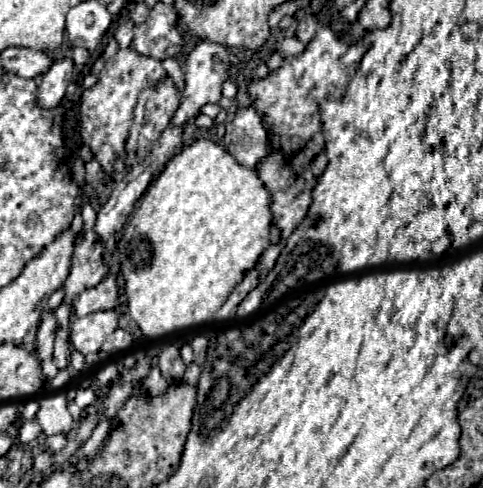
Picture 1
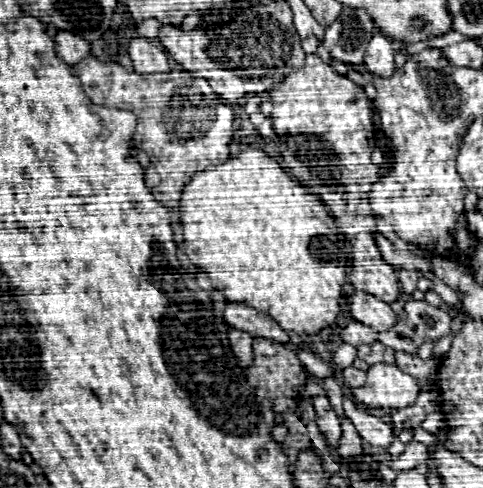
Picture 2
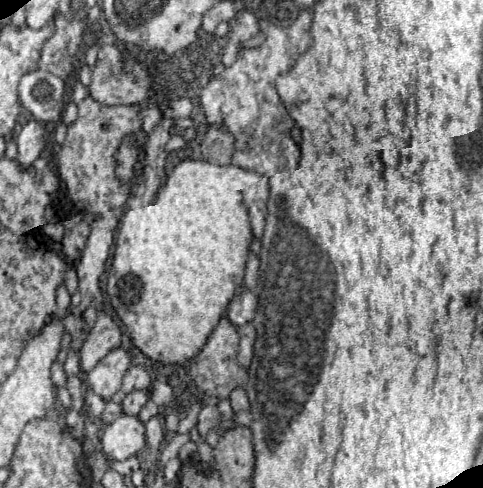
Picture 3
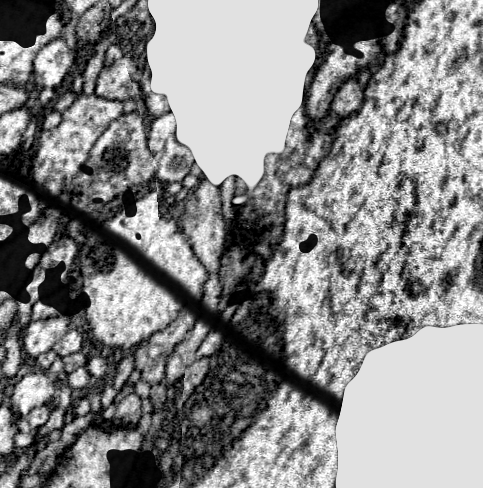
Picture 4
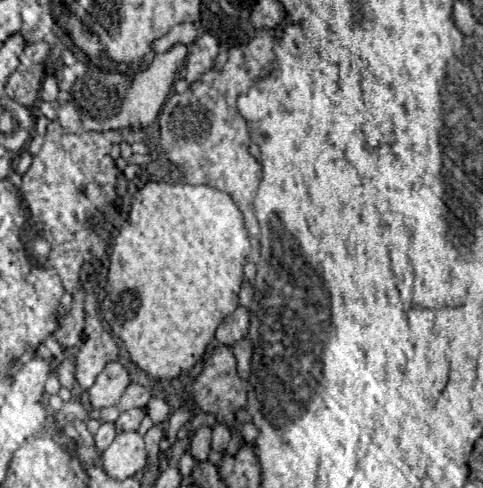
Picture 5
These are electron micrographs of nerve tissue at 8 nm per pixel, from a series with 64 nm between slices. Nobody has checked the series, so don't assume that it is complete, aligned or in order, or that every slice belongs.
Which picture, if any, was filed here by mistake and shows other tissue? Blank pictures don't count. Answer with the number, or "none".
none

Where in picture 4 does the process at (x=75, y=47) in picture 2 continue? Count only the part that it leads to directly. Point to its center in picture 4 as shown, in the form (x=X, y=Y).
(x=349, y=98)

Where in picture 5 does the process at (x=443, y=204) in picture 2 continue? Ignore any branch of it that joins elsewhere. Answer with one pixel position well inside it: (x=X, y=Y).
(x=14, y=305)

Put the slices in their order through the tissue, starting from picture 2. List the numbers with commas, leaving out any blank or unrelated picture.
2, 5, 3, 1, 4

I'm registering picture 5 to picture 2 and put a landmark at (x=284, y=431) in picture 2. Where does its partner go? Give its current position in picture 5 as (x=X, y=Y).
(x=253, y=430)

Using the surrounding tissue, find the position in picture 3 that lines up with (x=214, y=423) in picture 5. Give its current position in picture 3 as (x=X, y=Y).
(x=216, y=408)

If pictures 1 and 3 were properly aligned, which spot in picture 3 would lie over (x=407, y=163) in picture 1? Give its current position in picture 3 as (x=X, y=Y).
(x=378, y=109)

